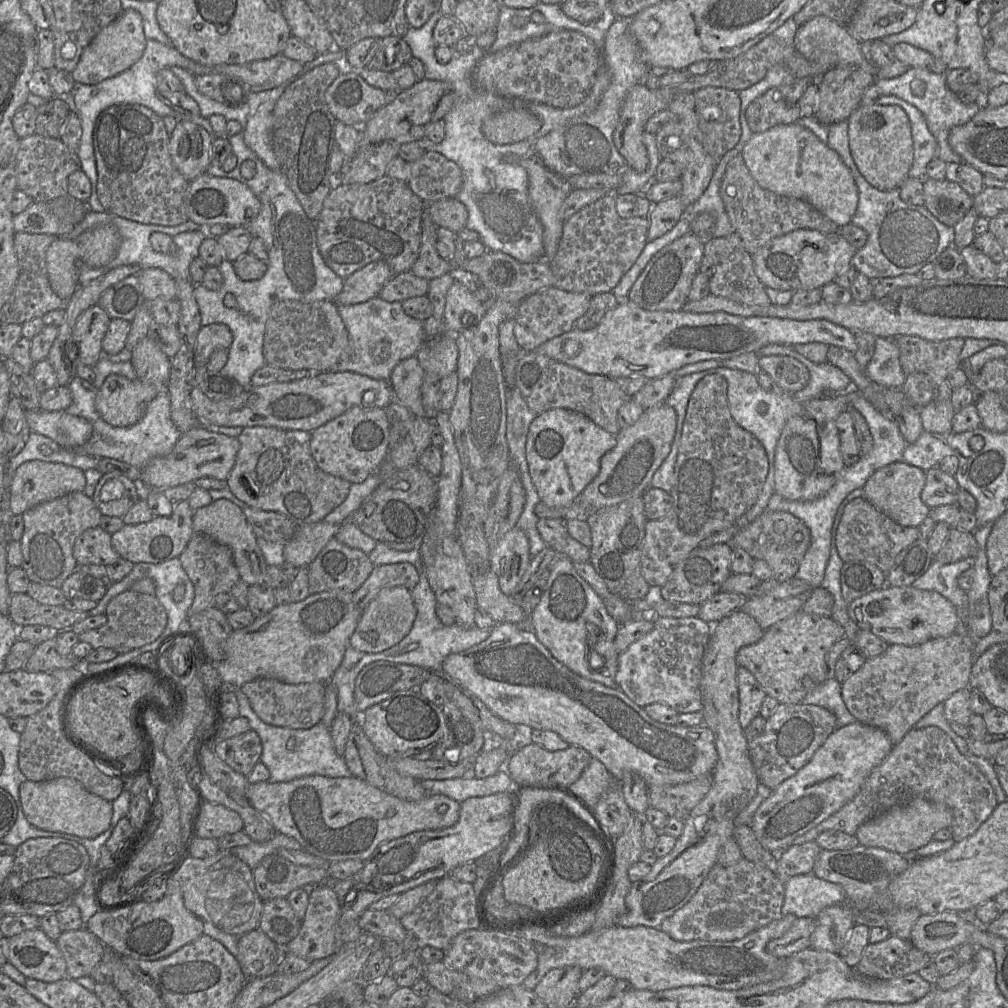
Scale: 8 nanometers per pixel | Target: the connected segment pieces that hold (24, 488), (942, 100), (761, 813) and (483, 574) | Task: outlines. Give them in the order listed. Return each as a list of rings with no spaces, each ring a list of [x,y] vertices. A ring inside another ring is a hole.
[[[31,460],[21,464],[14,472],[10,483],[9,507],[13,515],[22,515],[27,510],[50,500],[73,492],[83,492],[86,485],[84,471],[59,462]]]
[[[909,68],[898,77],[876,79],[874,85],[879,88],[881,96],[896,96],[921,111],[930,132],[938,143],[937,158],[946,163],[963,162],[962,158],[953,151],[949,144],[949,133],[953,127],[970,121],[982,108],[976,103],[963,103],[958,95],[947,87],[945,73],[936,74],[929,68]]]
[[[859,721],[837,727],[812,758],[792,777],[782,782],[770,797],[757,809],[751,822],[752,829],[768,851],[779,854],[793,844],[796,837],[803,835],[822,821],[839,811],[859,792],[869,774],[880,765],[893,749],[888,734],[877,727]]]
[[[490,566],[473,572],[473,586],[478,608],[487,612],[496,623],[521,624],[526,619],[519,603],[500,590],[498,577]]]

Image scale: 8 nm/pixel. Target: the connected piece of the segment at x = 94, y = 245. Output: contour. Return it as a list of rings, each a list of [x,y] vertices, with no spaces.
[[[99,225],[81,233],[76,238],[57,237],[46,251],[46,268],[52,290],[62,299],[70,300],[77,288],[81,264],[98,268],[108,264],[121,244],[118,229],[111,225]]]

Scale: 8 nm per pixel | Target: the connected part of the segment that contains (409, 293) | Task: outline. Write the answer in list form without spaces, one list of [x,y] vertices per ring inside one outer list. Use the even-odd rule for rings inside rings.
[[[406,271],[389,279],[379,296],[387,302],[402,302],[409,298],[427,295],[428,288],[429,280]]]

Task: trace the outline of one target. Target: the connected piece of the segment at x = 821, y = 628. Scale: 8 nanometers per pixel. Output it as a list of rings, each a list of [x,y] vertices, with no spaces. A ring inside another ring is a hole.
[[[800,610],[770,626],[758,642],[740,648],[736,663],[753,674],[767,696],[775,698],[780,704],[799,704],[810,690],[827,679],[826,656],[835,642],[844,636],[844,628],[831,617],[807,614]]]

